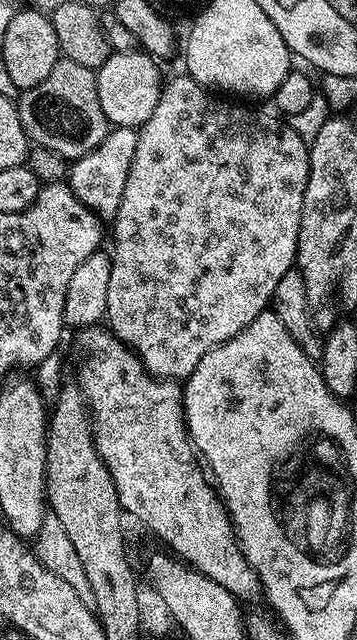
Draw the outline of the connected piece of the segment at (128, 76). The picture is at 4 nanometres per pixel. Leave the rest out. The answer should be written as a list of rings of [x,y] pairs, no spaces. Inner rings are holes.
[[[142,49],[112,51],[111,56],[95,71],[97,101],[101,101],[101,113],[105,113],[111,127],[134,127],[145,125],[153,117],[163,92],[165,77],[159,73],[160,64]]]

